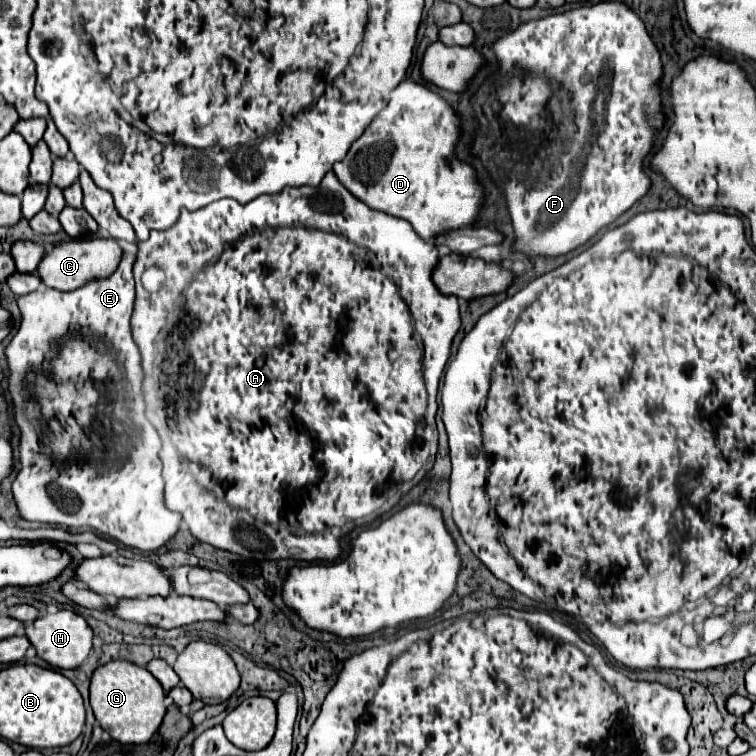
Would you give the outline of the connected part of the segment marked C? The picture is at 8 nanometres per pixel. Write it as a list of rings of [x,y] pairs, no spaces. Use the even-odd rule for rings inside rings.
[[[96,238],[96,240],[62,240],[62,242],[54,242],[52,250],[48,250],[42,256],[36,272],[42,280],[42,284],[46,284],[50,288],[76,290],[92,278],[110,276],[116,270],[120,256],[122,256],[122,248],[114,240],[100,240],[100,238]]]

